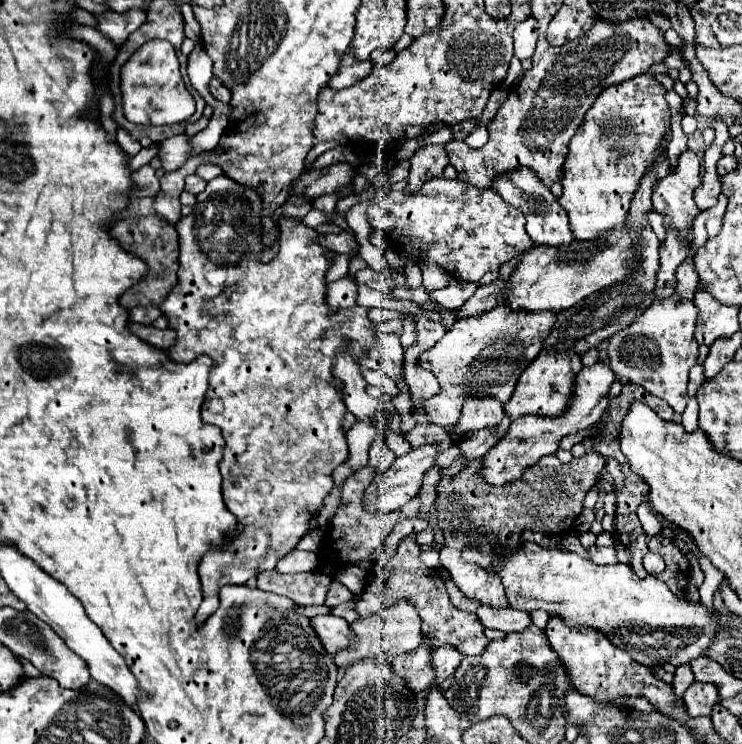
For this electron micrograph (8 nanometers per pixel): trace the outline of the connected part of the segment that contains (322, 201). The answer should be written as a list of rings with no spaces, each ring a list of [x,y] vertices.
[[[337,193],[320,196],[313,200],[312,207],[326,213],[332,212],[336,207],[336,203],[341,199]]]

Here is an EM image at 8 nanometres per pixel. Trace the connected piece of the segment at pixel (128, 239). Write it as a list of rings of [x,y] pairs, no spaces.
[[[140,216],[140,218],[122,218],[118,222],[114,222],[112,226],[112,236],[116,236],[122,246],[130,252],[134,252],[136,256],[144,258],[150,266],[148,276],[136,284],[134,288],[130,288],[120,304],[124,308],[136,308],[136,306],[148,306],[148,304],[162,304],[162,300],[168,296],[168,292],[176,286],[178,278],[178,236],[176,236],[176,228],[172,224],[168,224],[166,220],[158,218],[158,216]]]

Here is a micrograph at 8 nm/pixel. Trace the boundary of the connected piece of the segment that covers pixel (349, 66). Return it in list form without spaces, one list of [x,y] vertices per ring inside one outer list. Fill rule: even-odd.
[[[350,46],[342,58],[342,64],[340,64],[340,70],[338,74],[330,80],[330,86],[340,90],[340,88],[348,88],[352,84],[356,84],[358,80],[366,78],[370,72],[372,72],[372,66],[374,66],[374,60],[358,60],[354,56],[354,48]]]

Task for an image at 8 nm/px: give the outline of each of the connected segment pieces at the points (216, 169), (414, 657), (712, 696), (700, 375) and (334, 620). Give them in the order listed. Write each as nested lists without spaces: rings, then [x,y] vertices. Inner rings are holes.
[[[202,164],[198,170],[196,170],[198,176],[202,176],[204,180],[212,180],[214,176],[222,174],[222,168],[218,164]]]
[[[424,640],[416,652],[400,654],[392,662],[394,672],[398,676],[404,676],[414,692],[426,690],[430,682],[434,682],[434,668],[430,668],[430,650],[434,650],[430,648],[430,640]]]
[[[694,682],[682,696],[684,706],[688,716],[698,718],[698,716],[710,716],[712,706],[718,700],[718,692],[714,688],[714,684],[702,684],[702,682]]]
[[[696,364],[692,370],[690,370],[690,380],[688,380],[688,392],[690,394],[694,394],[696,390],[698,390],[698,386],[702,384],[706,380],[706,376],[704,376],[704,366],[700,366],[700,364]]]
[[[334,614],[328,616],[316,616],[310,620],[316,634],[320,636],[324,648],[334,654],[338,648],[346,648],[350,640],[354,640],[354,632],[350,630],[350,624],[344,618],[338,618]]]

